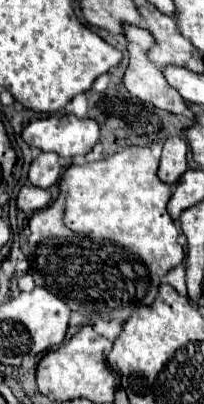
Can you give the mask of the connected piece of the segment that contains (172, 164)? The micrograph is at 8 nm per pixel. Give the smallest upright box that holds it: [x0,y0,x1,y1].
[159,137,187,185]

